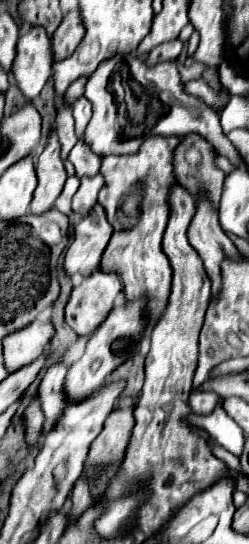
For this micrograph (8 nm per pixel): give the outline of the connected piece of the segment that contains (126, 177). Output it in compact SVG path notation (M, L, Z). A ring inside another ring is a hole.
M158 137L146 139L138 155L106 157L102 159L102 177L104 187L98 195L98 203L106 209L108 221L114 227L112 239L102 255L102 271L118 273L124 283L124 293L128 299L138 295L148 295L150 303L146 309L148 319L154 323L160 311L166 307L170 295L172 269L168 257L162 251L162 233L170 215L170 187L176 183L174 177L174 149L178 147L180 137ZM136 221L136 223L134 223Z

